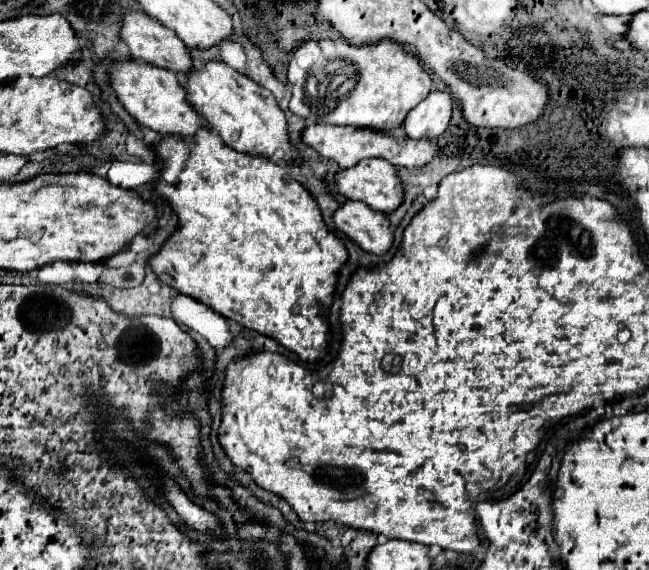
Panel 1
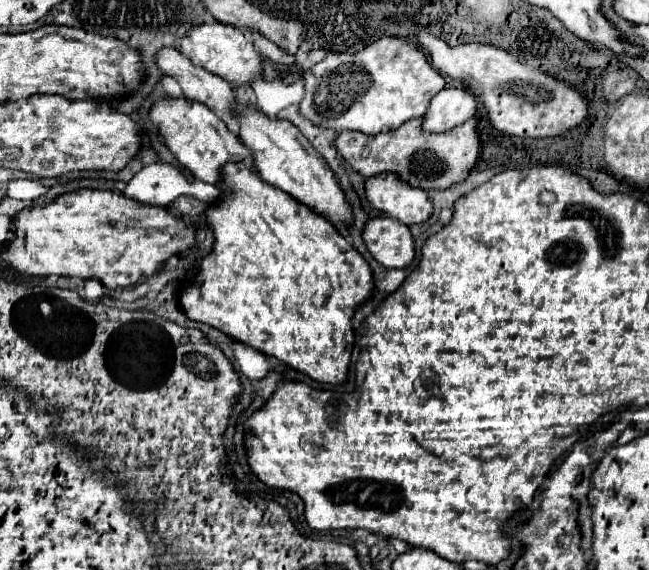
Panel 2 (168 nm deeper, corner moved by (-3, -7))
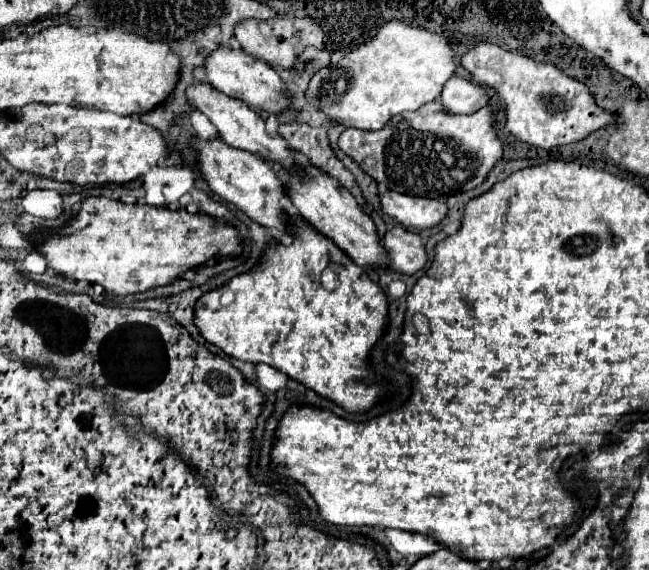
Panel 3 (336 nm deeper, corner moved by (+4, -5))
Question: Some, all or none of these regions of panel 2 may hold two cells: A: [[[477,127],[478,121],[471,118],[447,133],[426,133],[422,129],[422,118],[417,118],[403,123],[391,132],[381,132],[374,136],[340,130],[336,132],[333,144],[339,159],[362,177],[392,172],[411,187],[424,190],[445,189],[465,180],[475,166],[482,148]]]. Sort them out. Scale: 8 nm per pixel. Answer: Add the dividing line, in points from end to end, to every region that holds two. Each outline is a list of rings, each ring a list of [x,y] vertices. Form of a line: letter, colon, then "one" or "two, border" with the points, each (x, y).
A: one

